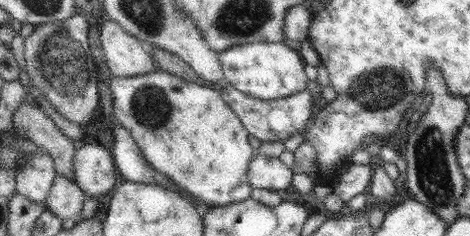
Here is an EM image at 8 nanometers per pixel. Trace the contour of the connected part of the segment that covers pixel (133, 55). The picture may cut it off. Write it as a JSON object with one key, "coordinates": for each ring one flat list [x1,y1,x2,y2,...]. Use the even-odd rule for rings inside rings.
{"coordinates":[[103,18,100,32,101,45,105,53,107,67,110,73,120,77,142,76,154,72,154,61,147,51,144,51,142,42,127,32,117,21]]}

